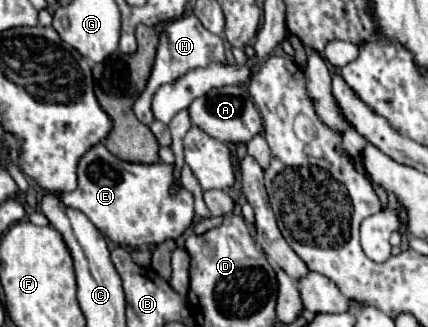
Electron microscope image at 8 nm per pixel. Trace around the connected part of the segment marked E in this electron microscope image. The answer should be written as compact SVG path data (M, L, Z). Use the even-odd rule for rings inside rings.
M102 143L94 145L78 163L78 187L72 193L62 193L60 201L66 207L82 211L96 229L112 239L120 247L140 247L140 245L158 245L166 239L178 239L188 227L194 223L194 197L178 183L178 191L170 193L172 185L176 185L174 165L168 163L152 163L152 165L138 165L126 163L112 155Z

